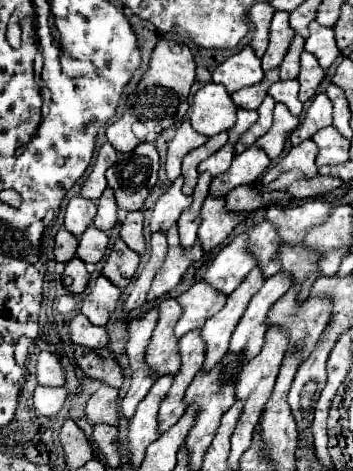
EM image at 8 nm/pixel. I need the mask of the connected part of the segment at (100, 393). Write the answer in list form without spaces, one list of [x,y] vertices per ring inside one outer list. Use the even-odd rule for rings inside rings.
[[[101,385],[93,397],[87,401],[87,419],[91,423],[107,423],[107,425],[117,425],[117,389],[109,385]]]

